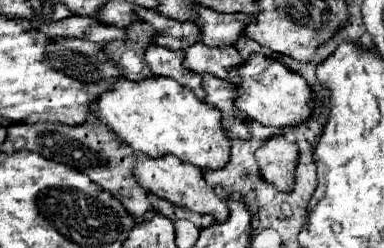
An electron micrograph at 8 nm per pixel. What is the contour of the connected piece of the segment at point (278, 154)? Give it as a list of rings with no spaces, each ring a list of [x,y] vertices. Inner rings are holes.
[[[272,136],[256,150],[256,162],[266,182],[274,184],[278,190],[290,190],[294,162],[298,162],[298,148],[284,136]]]

